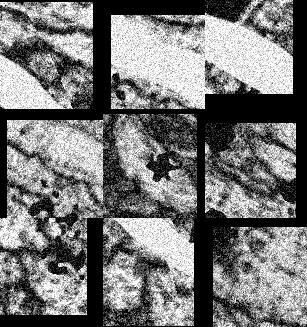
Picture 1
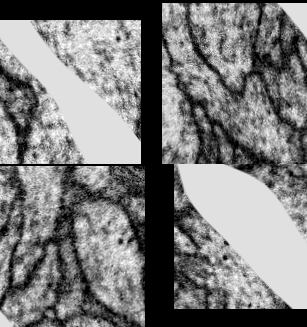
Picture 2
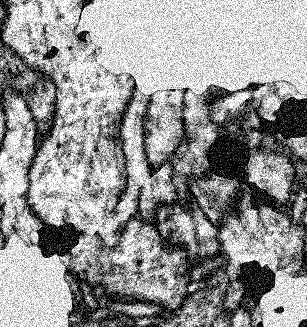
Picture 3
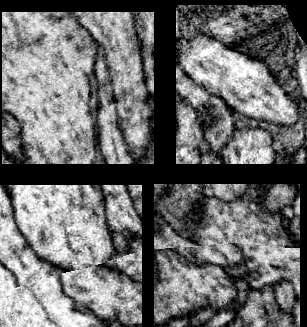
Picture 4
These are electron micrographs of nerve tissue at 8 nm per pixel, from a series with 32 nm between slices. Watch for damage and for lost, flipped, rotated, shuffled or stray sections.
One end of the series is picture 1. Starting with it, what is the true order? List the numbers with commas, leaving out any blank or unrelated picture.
1, 3, 4, 2

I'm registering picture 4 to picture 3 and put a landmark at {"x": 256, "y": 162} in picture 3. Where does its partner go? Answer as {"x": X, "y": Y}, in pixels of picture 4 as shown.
{"x": 241, "y": 149}

